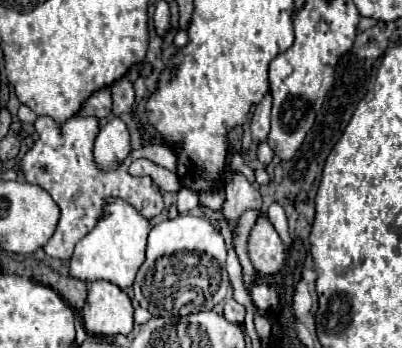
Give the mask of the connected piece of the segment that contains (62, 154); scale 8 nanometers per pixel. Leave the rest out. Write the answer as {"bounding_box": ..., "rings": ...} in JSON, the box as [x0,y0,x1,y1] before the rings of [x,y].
{"bounding_box":[21,116,177,260],"rings":[[[39,116],[35,120],[35,130],[39,132],[39,140],[21,160],[21,172],[29,184],[35,184],[47,190],[61,210],[59,224],[51,240],[43,248],[47,256],[69,260],[75,244],[97,224],[97,218],[101,216],[101,208],[107,196],[117,196],[127,200],[145,218],[153,218],[163,210],[161,190],[153,184],[149,176],[131,176],[129,166],[137,158],[149,158],[163,168],[177,170],[177,156],[165,144],[151,144],[151,146],[133,150],[117,170],[101,172],[93,162],[93,142],[99,132],[99,120],[95,116],[73,116],[61,128],[51,118]]]}

